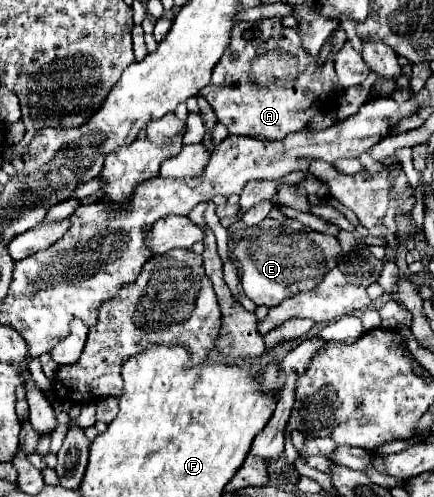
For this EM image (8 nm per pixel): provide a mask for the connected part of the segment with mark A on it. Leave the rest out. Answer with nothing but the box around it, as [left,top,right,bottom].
[202,18,346,140]

